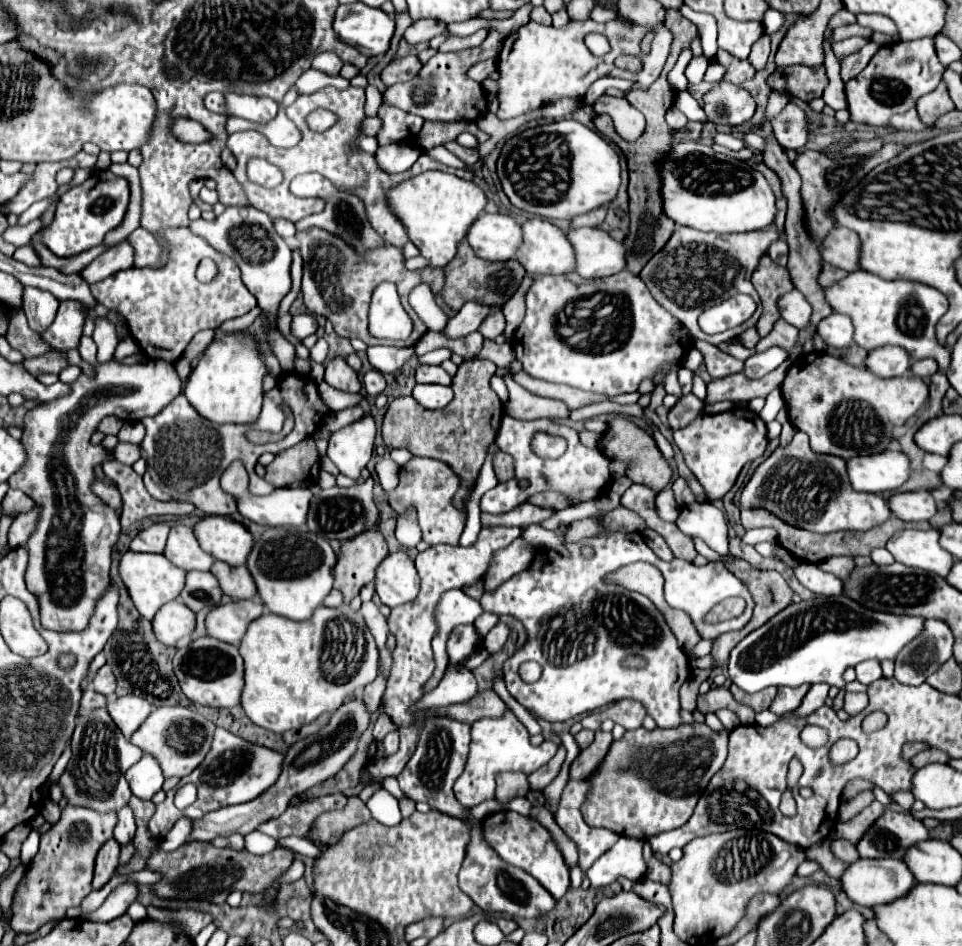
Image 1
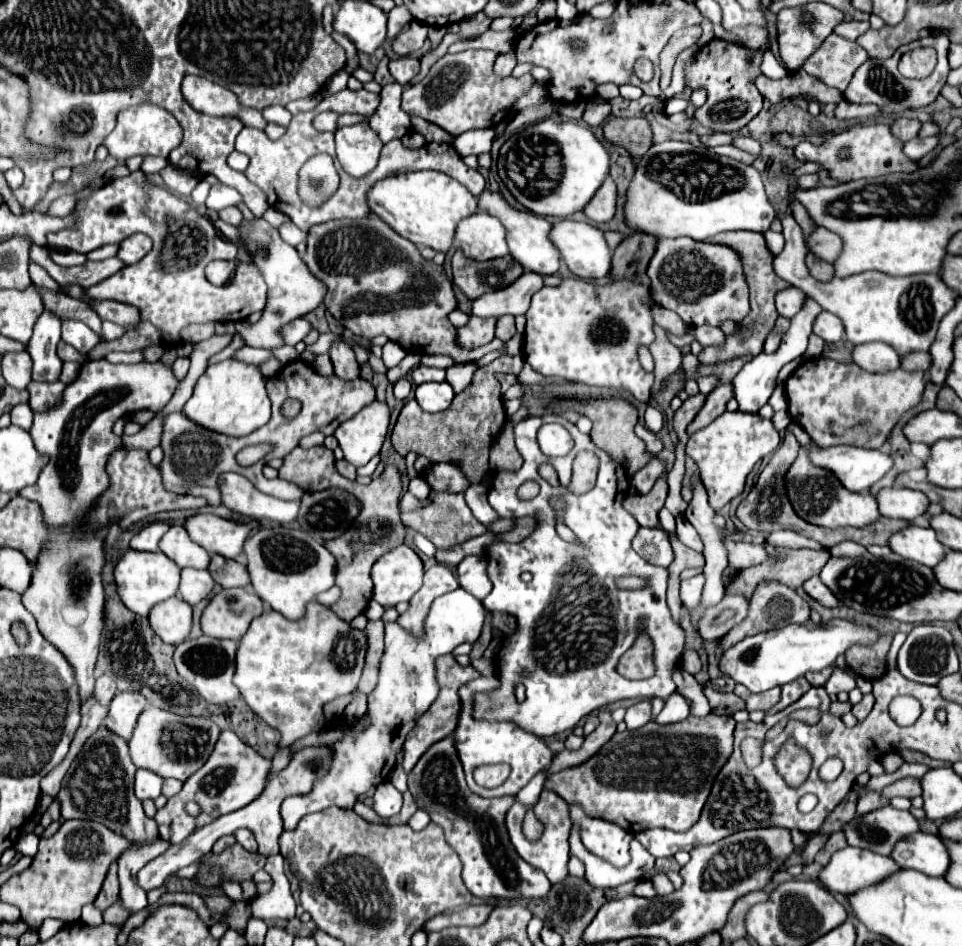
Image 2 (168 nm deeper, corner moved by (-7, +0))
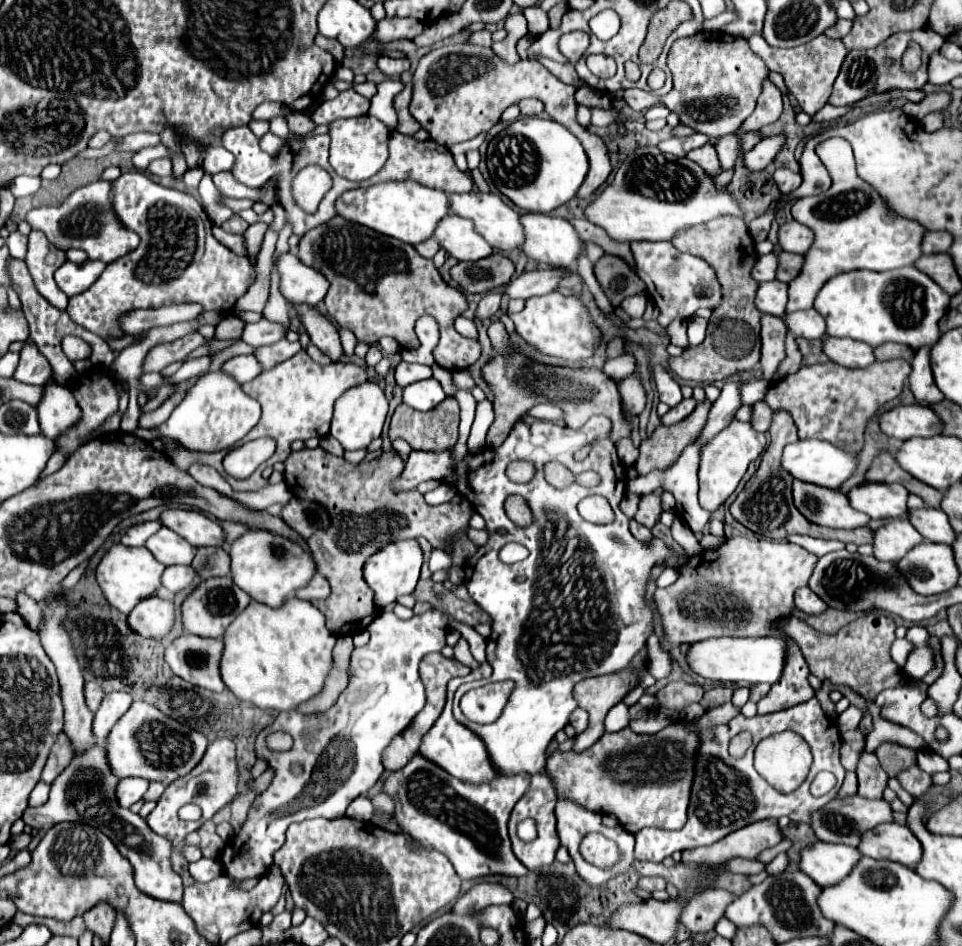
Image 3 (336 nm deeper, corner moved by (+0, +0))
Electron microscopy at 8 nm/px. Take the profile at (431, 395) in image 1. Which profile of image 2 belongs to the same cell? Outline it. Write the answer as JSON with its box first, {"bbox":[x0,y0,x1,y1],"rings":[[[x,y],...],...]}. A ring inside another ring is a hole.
{"bbox":[416,382,454,412],"rings":[[[426,382],[416,386],[416,402],[426,412],[442,412],[450,406],[454,390],[448,382]]]}

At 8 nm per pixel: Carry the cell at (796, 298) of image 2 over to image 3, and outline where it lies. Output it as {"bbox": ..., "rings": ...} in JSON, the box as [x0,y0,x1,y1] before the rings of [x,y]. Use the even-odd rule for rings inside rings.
{"bbox":[755,280,787,316],"rings":[[[779,280],[771,282],[761,282],[755,298],[755,306],[763,314],[771,316],[783,316],[785,314],[785,304],[787,304],[787,284]]]}

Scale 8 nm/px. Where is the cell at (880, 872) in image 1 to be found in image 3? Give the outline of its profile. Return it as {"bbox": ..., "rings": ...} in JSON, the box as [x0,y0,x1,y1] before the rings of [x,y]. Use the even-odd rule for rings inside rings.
{"bbox":[801,842,861,888],"rings":[[[817,842],[801,852],[801,872],[805,872],[821,888],[841,882],[861,860],[861,852],[851,846]]]}

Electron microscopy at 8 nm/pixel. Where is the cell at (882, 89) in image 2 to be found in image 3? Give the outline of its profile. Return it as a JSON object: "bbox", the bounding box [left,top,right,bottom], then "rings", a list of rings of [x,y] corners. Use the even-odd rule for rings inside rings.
{"bbox":[829,28,945,106],"rings":[[[931,28],[925,30],[913,30],[913,32],[899,32],[893,34],[887,42],[883,42],[877,48],[871,50],[851,50],[841,66],[841,72],[835,80],[833,86],[833,94],[829,98],[829,102],[833,106],[845,106],[845,104],[853,104],[869,94],[877,94],[877,92],[889,92],[889,90],[921,90],[927,84],[927,66],[929,66],[929,58],[943,46],[945,36],[937,34]],[[905,40],[909,42],[923,42],[923,68],[919,68],[915,74],[905,74],[901,70],[901,56],[907,48]],[[887,60],[891,60],[891,64],[887,64]]]}

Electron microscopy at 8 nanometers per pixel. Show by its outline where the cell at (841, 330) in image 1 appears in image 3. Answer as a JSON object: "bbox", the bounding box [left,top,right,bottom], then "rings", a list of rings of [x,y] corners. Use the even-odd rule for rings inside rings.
{"bbox":[785,310,825,340],"rings":[[[801,310],[795,314],[787,314],[785,318],[787,328],[795,334],[795,336],[803,336],[807,340],[815,340],[815,338],[823,338],[825,332],[825,318],[817,312],[817,310]]]}

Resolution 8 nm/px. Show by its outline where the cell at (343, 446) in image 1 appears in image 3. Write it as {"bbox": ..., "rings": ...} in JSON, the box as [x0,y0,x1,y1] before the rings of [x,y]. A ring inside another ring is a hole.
{"bbox":[329,382,389,450],"rings":[[[365,382],[361,386],[355,386],[335,402],[335,414],[333,414],[329,434],[333,438],[337,438],[345,450],[367,448],[375,438],[381,436],[383,422],[385,422],[385,416],[387,416],[387,408],[389,408],[387,398],[375,382]]]}

